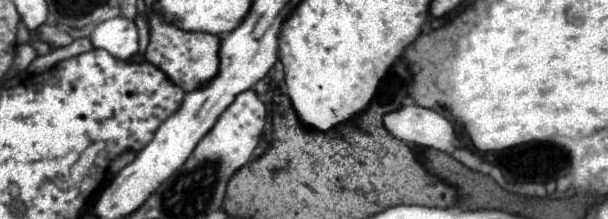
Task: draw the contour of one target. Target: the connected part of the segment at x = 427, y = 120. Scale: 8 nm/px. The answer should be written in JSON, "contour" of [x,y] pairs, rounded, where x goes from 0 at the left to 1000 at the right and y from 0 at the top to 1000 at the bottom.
{"contour":[[[666,479],[663,498],[633,525],[630,562],[646,626],[676,662],[709,671],[719,689],[755,671],[752,589],[745,580],[745,562],[712,498]]]}

